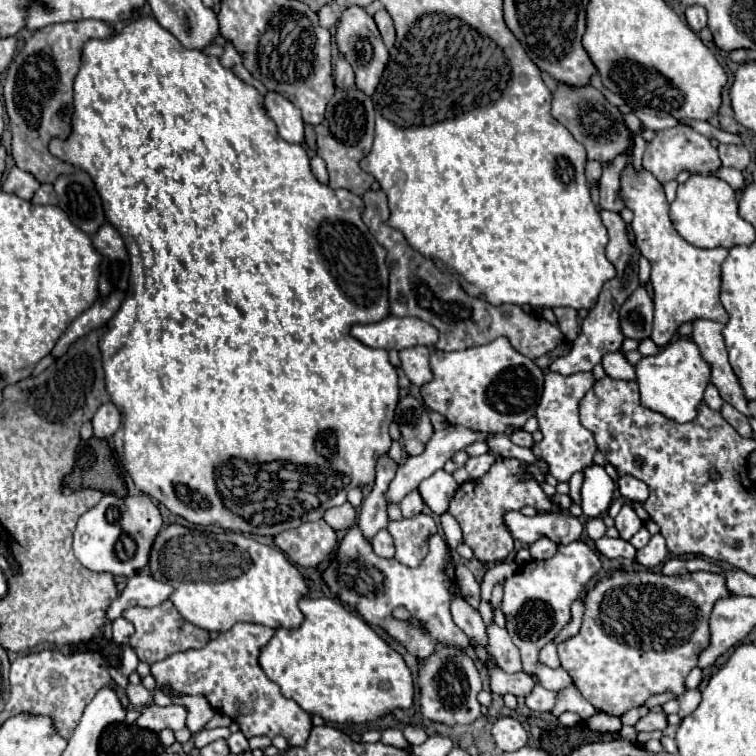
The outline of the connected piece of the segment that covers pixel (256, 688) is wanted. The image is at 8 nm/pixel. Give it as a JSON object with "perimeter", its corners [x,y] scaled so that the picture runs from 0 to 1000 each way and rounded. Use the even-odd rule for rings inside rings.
{"perimeter":[[[313,824],[284,848],[276,848],[269,858],[237,861],[202,877],[200,890],[208,898],[210,911],[216,911],[216,906],[226,906],[237,917],[269,919],[287,943],[311,954],[327,978],[337,972],[374,972],[382,988],[403,988],[409,967],[414,964],[411,946],[388,925],[374,922],[369,909],[345,888],[343,880],[343,864],[361,840],[364,835],[358,829]]]}

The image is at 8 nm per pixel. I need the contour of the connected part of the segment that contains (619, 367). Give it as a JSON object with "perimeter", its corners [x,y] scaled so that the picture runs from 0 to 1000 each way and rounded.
{"perimeter":[[[813,464],[813,467],[803,467],[795,478],[800,493],[808,499],[808,501],[824,501],[824,504],[840,504],[840,491],[837,491],[837,483],[827,475],[827,470],[821,464]]]}

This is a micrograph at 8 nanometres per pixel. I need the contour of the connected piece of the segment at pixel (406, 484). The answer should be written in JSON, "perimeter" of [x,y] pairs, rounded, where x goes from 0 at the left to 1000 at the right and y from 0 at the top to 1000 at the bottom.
{"perimeter":[[[594,562],[591,567],[586,570],[575,570],[567,581],[567,586],[562,589],[562,597],[557,602],[544,602],[538,604],[538,610],[533,615],[528,615],[525,620],[525,628],[520,631],[520,636],[515,639],[515,649],[509,649],[509,660],[515,660],[515,665],[528,665],[541,649],[549,649],[554,644],[554,639],[560,634],[565,634],[567,628],[573,628],[578,620],[586,620],[586,615],[604,599],[604,597],[612,597],[618,589],[623,586],[644,586],[649,581],[647,573],[642,570],[626,570],[620,565],[610,565],[610,562]]]}

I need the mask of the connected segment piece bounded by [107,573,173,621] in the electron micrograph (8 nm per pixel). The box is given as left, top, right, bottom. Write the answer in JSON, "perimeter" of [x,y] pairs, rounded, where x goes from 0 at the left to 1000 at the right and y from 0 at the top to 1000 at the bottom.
{"perimeter":[[[179,761],[168,769],[168,776],[160,782],[160,787],[147,798],[142,806],[142,819],[152,821],[165,806],[187,800],[187,803],[208,803],[224,792],[229,779],[224,774],[216,774],[213,769],[202,766],[202,761]]]}

